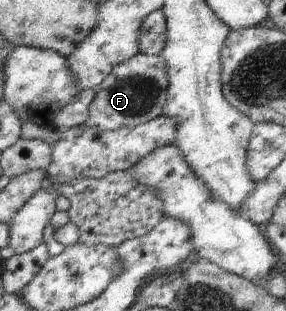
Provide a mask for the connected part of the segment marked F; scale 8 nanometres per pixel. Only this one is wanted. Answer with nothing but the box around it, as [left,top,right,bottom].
[88,53,169,130]

